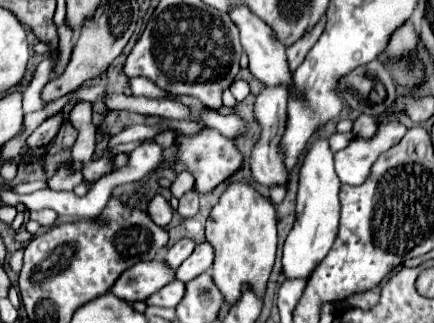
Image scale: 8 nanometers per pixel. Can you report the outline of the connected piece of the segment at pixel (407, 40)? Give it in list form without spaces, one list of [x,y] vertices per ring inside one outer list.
[[[404,24],[404,28],[400,28],[400,32],[396,32],[396,36],[390,40],[384,58],[386,56],[400,56],[406,52],[412,52],[412,48],[416,48],[416,32],[412,24]]]

